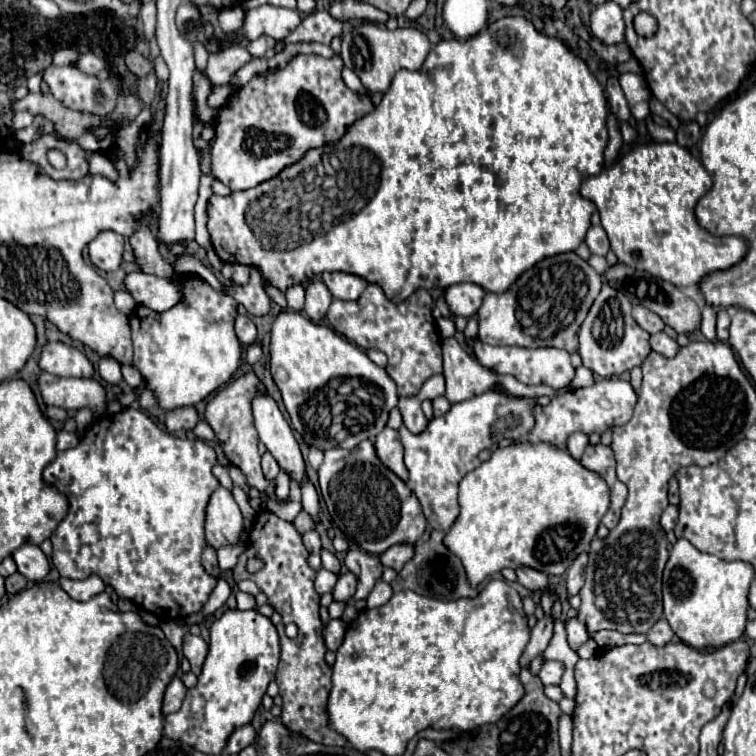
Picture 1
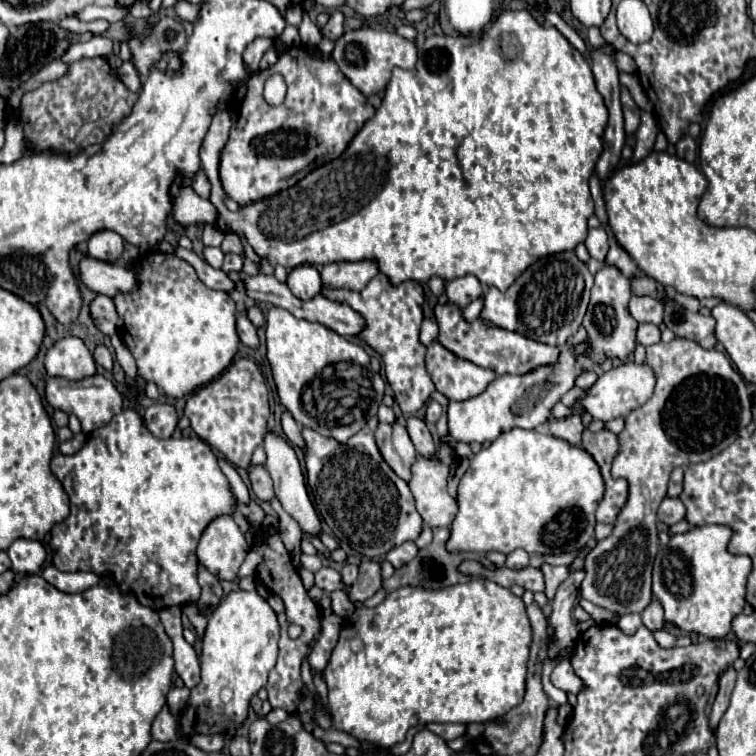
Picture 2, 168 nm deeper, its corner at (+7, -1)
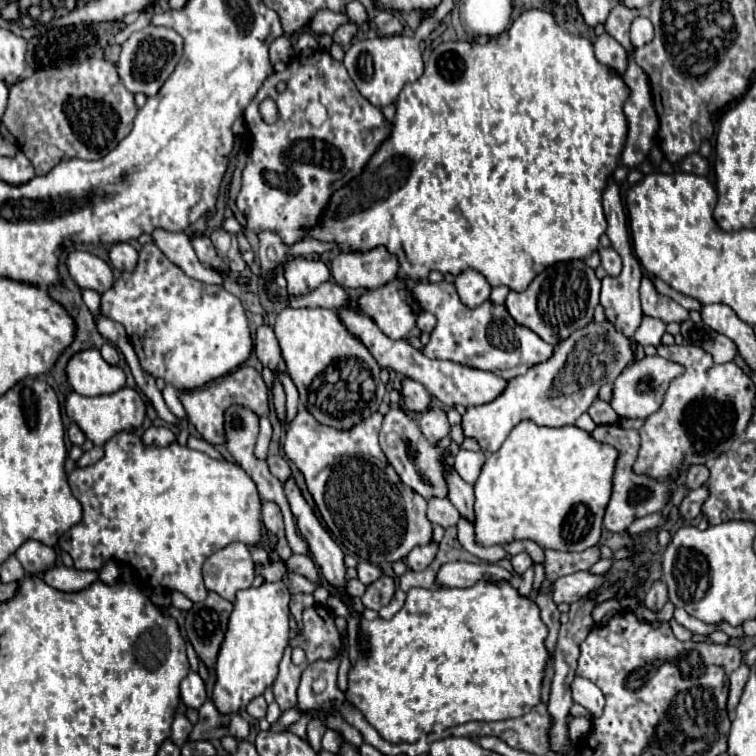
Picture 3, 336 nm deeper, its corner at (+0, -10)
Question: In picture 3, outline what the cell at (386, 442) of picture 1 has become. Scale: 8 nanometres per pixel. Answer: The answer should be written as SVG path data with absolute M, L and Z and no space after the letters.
M401 408L389 410L389 414L383 420L383 428L379 432L379 442L381 442L381 450L385 452L389 464L395 468L399 478L409 488L413 488L423 498L431 498L431 496L445 498L447 496L447 484L445 484L443 468L449 460L449 450L443 452L435 444L427 442L427 438L423 438L423 432L419 430L417 422L409 414L405 414L405 410L401 410Z

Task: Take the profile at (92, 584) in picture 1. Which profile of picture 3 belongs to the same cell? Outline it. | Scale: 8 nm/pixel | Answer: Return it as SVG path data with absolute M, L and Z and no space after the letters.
M55 566L45 570L43 580L61 592L81 592L89 588L95 580L99 578L97 572L83 572L75 568L65 568L65 566Z

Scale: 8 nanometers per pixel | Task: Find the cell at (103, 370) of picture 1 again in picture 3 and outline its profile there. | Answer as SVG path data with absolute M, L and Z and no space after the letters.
M103 344L101 356L103 356L103 360L105 360L107 364L111 364L111 366L115 366L115 364L119 362L119 352L117 352L117 348L115 348L113 344Z

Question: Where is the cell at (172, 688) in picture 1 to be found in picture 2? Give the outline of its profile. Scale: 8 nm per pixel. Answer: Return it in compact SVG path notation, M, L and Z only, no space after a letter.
M164 707L152 723L152 739L156 741L172 741L176 739L176 721L168 707Z

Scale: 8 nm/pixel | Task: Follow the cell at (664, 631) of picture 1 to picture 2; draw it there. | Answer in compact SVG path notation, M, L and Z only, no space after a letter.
M652 597L652 601L648 603L648 607L642 611L642 623L654 631L654 629L662 629L662 623L664 623L664 611L662 611L662 605L656 597Z

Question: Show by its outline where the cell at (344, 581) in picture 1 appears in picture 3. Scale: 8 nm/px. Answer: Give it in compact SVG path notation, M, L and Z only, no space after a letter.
M361 562L361 564L357 566L357 572L359 572L359 580L361 580L365 586L369 586L371 582L375 582L375 580L381 576L381 568L379 568L379 566L373 566L373 564L369 564L369 562Z

